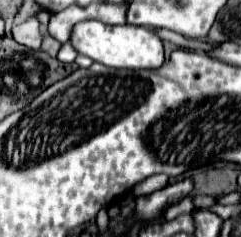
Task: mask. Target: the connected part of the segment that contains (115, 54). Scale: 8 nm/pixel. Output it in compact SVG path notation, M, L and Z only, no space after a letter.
M81 21L73 27L69 43L77 53L91 57L93 61L115 69L157 69L163 65L163 43L151 27L135 25L105 25L101 21Z

